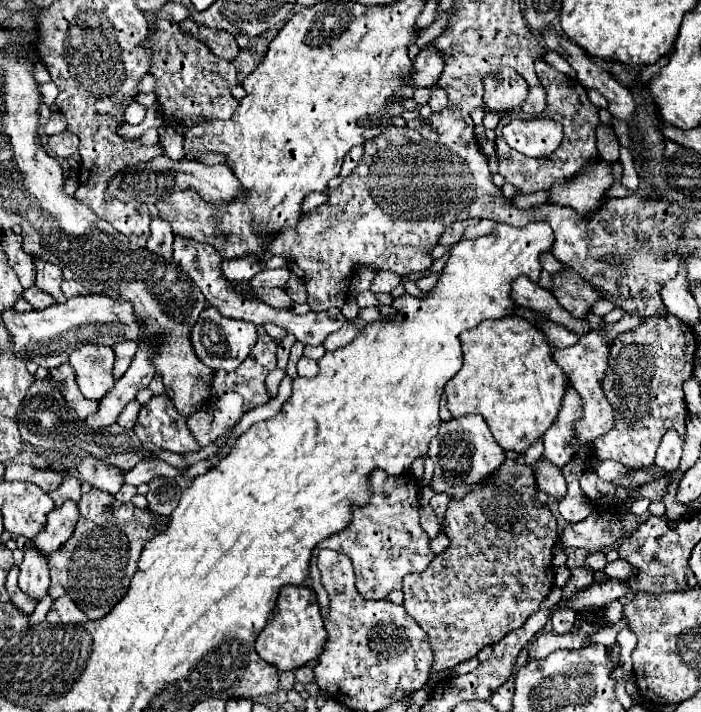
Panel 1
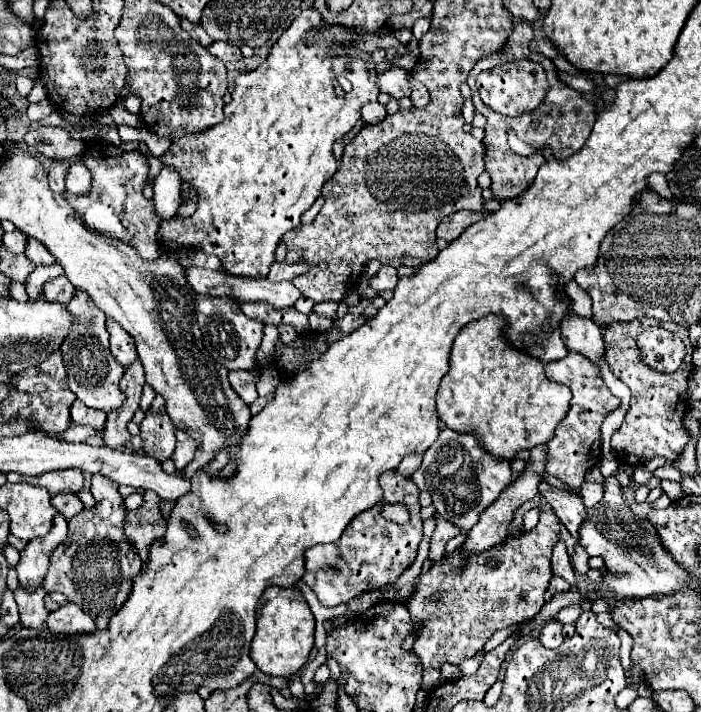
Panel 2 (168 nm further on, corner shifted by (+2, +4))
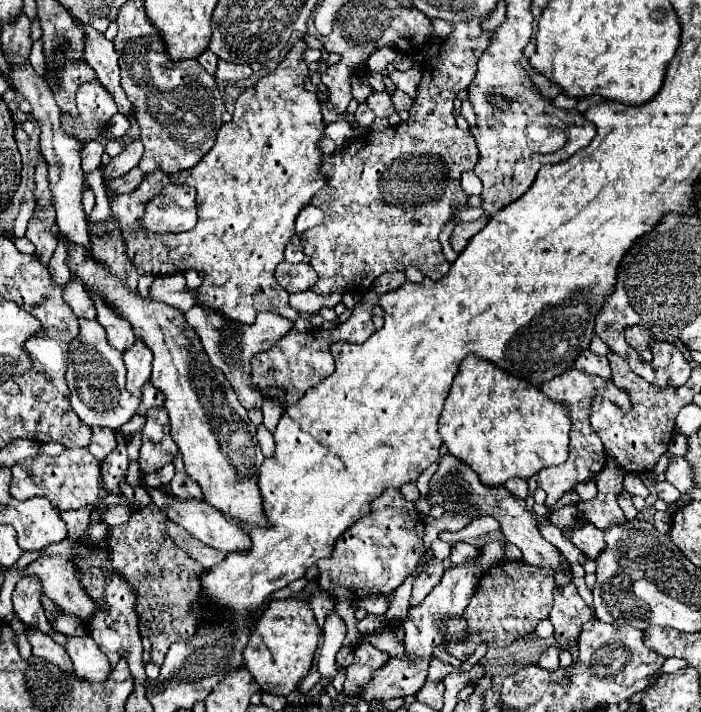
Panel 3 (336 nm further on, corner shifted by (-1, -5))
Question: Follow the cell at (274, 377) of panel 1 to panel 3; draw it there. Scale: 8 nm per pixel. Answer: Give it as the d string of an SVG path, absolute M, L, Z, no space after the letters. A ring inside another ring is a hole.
M258 425L257 437L263 455L266 455L266 457L272 455L272 453L274 453L274 439L272 439L272 433L270 433L264 425Z

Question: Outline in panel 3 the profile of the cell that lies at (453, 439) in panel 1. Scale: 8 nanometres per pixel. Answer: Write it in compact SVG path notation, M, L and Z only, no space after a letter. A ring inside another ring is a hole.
M446 453L440 463L436 473L430 479L430 493L428 495L420 495L420 499L416 501L416 509L420 515L426 515L432 505L442 505L446 513L460 513L460 515L468 515L470 519L478 519L482 515L490 515L494 519L498 519L504 537L508 543L514 543L516 547L522 549L524 553L524 561L530 565L538 565L538 567L550 567L550 569L570 569L568 561L562 557L560 551L554 549L554 545L550 545L548 541L544 541L544 537L538 531L536 519L530 511L526 511L526 503L524 499L516 497L514 493L510 493L504 485L500 487L488 487L478 479L478 473L474 473L470 469L470 465L466 465L462 459L458 461L452 453Z

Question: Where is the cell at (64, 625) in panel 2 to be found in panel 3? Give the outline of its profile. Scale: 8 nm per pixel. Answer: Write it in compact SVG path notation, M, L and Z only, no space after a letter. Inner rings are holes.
M90 635L66 637L66 651L74 663L74 673L90 681L104 681L110 673L110 661Z

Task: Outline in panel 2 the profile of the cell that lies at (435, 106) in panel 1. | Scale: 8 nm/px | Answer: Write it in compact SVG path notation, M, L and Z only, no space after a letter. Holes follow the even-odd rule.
M415 84L415 86L411 86L411 94L409 94L409 98L411 98L413 106L417 106L417 108L425 108L425 106L429 104L429 92L427 92L427 88L425 88L423 84Z

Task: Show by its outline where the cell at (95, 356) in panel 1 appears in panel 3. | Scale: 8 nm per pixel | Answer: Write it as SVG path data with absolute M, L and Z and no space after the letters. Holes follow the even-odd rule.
M80 317L80 333L68 349L66 383L70 389L72 411L90 427L118 429L136 413L140 399L126 391L126 365L122 353L116 353L106 341L106 331L96 319Z

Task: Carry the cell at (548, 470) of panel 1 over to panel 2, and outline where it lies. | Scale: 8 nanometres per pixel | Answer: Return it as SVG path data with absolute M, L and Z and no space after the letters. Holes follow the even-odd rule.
M547 482L539 484L539 494L551 504L551 508L557 512L559 520L563 522L563 526L569 530L569 534L573 538L579 538L579 528L587 516L587 508L585 508L583 500L577 494L557 490L557 488L549 486Z

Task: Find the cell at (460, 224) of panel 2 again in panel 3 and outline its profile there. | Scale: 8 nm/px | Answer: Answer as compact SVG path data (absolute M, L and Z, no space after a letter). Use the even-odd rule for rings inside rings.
M482 217L478 221L470 221L470 223L458 223L450 235L450 245L456 253L462 253L464 247L468 245L468 241L484 229L484 225L488 223L488 217Z

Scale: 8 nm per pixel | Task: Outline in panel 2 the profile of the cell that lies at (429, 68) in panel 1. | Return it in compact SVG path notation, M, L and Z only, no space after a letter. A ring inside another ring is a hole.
M391 68L377 76L377 86L381 92L389 94L391 98L401 100L401 98L409 96L409 92L411 92L409 82L407 82L409 76L411 76L411 72L405 72L401 68Z

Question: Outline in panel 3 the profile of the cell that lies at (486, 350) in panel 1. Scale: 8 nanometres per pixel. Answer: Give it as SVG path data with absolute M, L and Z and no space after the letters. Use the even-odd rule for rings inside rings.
M468 355L454 377L444 403L438 433L452 455L464 459L486 485L504 485L510 477L528 479L540 469L560 465L568 457L570 413L560 401L546 397L538 387L512 377L498 365Z

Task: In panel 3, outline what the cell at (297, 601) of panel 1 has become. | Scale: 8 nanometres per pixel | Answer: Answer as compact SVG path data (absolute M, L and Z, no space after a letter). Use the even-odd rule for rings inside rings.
M272 599L254 625L250 643L244 651L246 669L252 673L262 691L272 695L288 695L298 689L310 673L312 659L318 647L320 629L308 603L298 599Z

